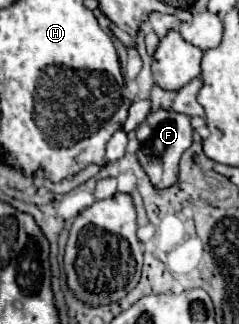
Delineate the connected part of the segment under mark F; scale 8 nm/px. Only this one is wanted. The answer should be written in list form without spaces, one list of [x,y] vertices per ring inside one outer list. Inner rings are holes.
[[[150,112],[148,118],[138,126],[136,136],[140,140],[140,150],[138,150],[138,160],[146,174],[150,176],[152,184],[156,188],[168,188],[176,182],[178,178],[178,160],[184,154],[184,150],[190,148],[192,144],[192,126],[190,126],[190,116],[186,114],[176,114],[176,112]]]

